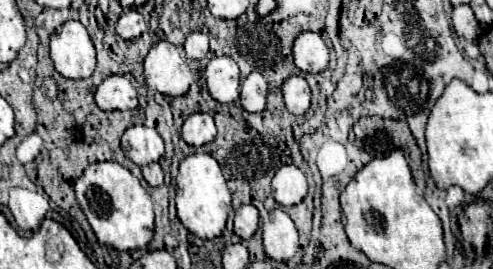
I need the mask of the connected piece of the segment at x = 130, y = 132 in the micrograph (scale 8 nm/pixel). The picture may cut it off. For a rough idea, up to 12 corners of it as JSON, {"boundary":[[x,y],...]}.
{"boundary":[[132,125],[122,151],[140,167],[160,161],[164,141],[156,129]]}

